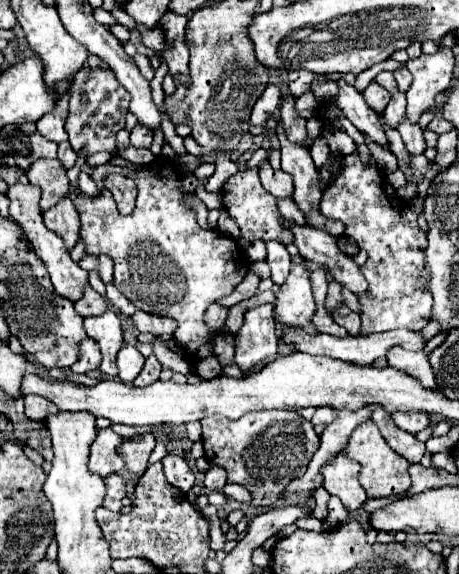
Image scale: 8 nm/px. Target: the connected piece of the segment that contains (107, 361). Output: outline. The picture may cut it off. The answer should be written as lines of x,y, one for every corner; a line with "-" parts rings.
108,310
104,316
86,318
84,328
86,328
86,334
100,344
100,350
104,356
100,370
108,376
118,376
116,354
124,346
124,336
122,336
118,316
112,310

